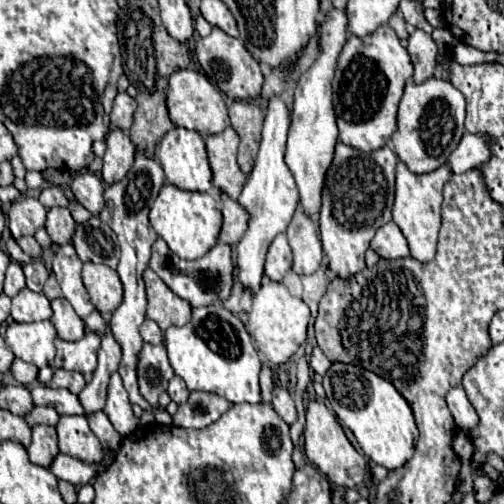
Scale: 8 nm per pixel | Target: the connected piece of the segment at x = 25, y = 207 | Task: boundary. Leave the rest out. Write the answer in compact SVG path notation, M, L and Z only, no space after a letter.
M22 197L12 203L8 211L8 223L16 239L24 235L34 235L46 223L46 209L38 199Z

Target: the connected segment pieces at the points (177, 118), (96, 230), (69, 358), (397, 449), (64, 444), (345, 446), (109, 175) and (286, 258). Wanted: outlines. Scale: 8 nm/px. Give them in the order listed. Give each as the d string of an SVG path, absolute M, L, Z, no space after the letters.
M191 68L176 71L170 77L166 107L168 107L170 119L174 125L198 131L202 137L222 133L230 125L228 109L226 109L226 103L224 103L220 91L210 83L210 79L206 75Z
M90 217L76 227L72 245L84 263L104 263L112 269L118 267L120 247L116 247L116 235L112 235L112 229L96 217Z
M86 331L80 341L64 341L56 339L56 367L68 371L80 371L86 379L96 369L96 353L100 349L100 337L94 331Z
M332 363L324 375L324 391L336 417L354 433L366 457L384 465L386 469L402 467L412 457L414 443L418 441L416 419L408 401L390 381L358 365Z
M64 415L56 423L56 431L58 431L60 453L78 457L88 463L102 459L102 445L96 439L96 435L92 435L92 429L88 427L86 417Z
M310 401L306 407L306 427L304 427L304 451L312 465L316 465L332 483L340 487L356 487L358 481L364 479L366 461L352 443L346 439L340 423L336 421L334 413L320 401Z
M112 129L106 137L106 153L104 153L104 169L102 177L106 183L116 183L124 179L128 173L128 167L134 159L134 143L130 141L130 135L122 129Z
M280 233L266 255L266 267L264 273L266 277L270 277L272 281L282 281L282 277L290 271L292 267L292 249L288 247L288 239L284 233Z

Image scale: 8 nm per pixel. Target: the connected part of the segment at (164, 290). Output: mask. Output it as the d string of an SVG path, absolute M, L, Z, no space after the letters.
M152 269L144 271L148 309L146 317L156 321L162 331L172 325L186 325L192 319L192 305L186 299L180 299Z

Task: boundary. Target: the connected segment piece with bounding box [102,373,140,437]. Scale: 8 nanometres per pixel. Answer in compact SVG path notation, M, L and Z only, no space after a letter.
M114 373L110 377L110 383L108 383L108 401L106 401L102 411L108 415L110 423L114 425L114 429L122 437L132 435L138 429L138 425L140 425L140 419L132 413L132 403L128 399L128 393L126 393L118 373Z

